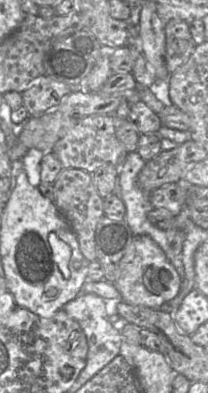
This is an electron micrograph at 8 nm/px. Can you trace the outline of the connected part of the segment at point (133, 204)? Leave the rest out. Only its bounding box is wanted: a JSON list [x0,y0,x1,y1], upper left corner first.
[117,151,171,255]

